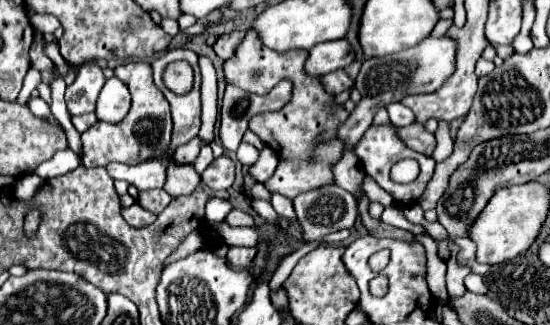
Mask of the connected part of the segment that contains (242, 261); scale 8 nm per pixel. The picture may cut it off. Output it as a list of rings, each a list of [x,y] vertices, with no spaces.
[[[230,246],[228,248],[228,262],[234,266],[234,268],[248,268],[252,264],[256,256],[256,246],[252,248],[244,248],[244,246]]]

